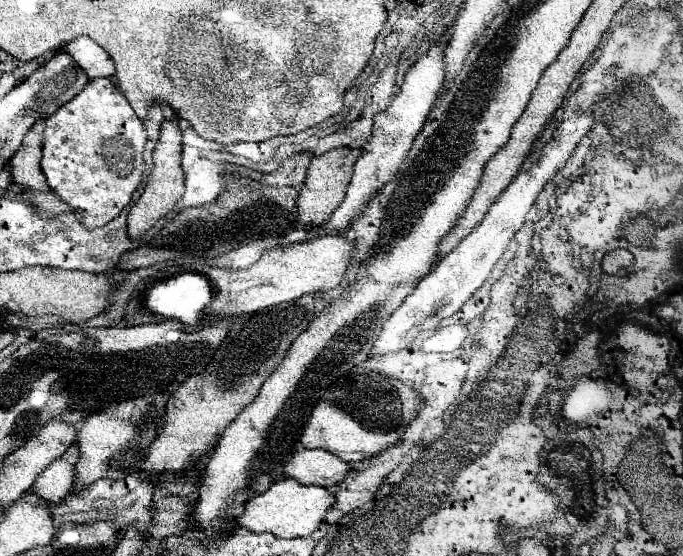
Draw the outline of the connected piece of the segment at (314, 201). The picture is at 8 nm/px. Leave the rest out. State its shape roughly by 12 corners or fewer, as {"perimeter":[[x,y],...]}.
{"perimeter":[[360,150],[310,162],[296,228],[320,228],[342,204]]}

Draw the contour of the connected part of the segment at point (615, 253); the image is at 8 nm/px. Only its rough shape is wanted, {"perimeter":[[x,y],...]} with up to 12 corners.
{"perimeter":[[612,250],[602,258],[606,274],[634,262],[628,250]]}

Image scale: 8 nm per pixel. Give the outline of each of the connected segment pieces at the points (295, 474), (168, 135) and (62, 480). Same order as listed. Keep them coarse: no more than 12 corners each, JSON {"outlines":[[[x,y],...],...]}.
{"outlines":[[[298,448],[282,472],[304,486],[334,486],[350,466]],[[178,116],[162,122],[154,168],[128,214],[138,240],[184,194]],[[78,442],[54,460],[32,492],[62,502],[74,486]]]}

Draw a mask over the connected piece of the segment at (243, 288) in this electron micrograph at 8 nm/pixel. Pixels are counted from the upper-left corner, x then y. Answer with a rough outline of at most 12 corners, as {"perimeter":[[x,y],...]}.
{"perimeter":[[318,236],[214,266],[214,316],[234,318],[342,282],[354,244]]}

